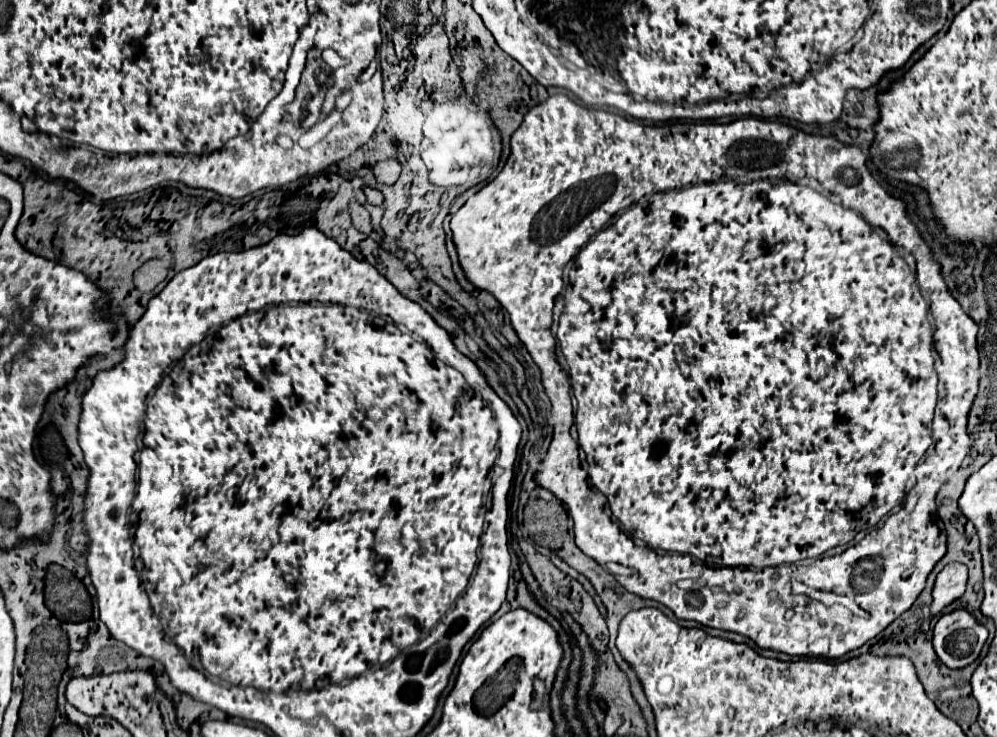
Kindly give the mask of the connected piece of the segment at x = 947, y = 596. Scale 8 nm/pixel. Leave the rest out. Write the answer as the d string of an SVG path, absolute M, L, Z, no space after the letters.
M961 562L947 564L935 580L933 586L933 602L931 602L931 616L939 616L949 604L959 600L967 586L967 568Z

